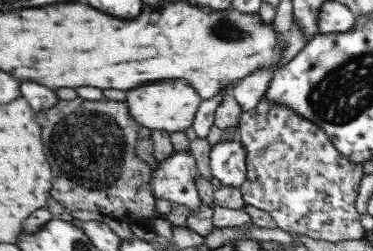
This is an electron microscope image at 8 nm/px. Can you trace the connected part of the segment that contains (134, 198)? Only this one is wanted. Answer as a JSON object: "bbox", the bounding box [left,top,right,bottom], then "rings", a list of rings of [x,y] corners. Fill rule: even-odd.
{"bbox":[37,96,173,222],"rings":[[[77,96],[72,100],[59,100],[55,107],[45,111],[37,111],[39,125],[42,125],[42,138],[46,153],[51,153],[51,165],[54,172],[54,189],[50,193],[57,202],[69,210],[99,211],[102,215],[124,219],[131,217],[132,222],[149,219],[165,219],[169,215],[157,214],[155,205],[157,197],[150,188],[155,179],[155,171],[148,161],[142,160],[137,153],[137,146],[142,137],[148,137],[154,145],[154,156],[163,161],[170,158],[173,149],[171,134],[163,130],[153,130],[143,127],[130,113],[130,105],[125,101],[111,101],[105,97],[101,101],[88,101]]]}

